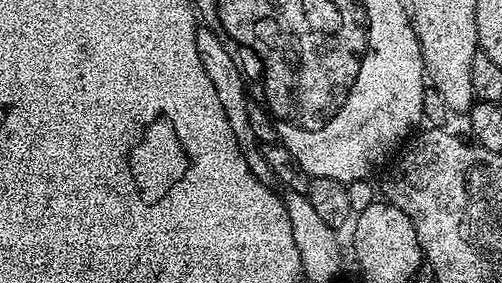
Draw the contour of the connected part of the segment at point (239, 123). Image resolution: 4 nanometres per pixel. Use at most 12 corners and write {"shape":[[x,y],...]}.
{"shape":[[206,26],[196,44],[234,141],[262,185],[278,180],[250,129],[246,75]]}

